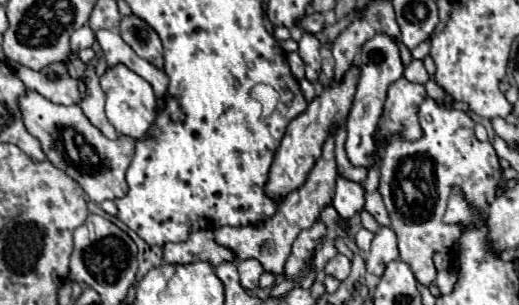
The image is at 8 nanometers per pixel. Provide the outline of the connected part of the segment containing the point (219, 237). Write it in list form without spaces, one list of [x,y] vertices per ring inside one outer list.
[[[329,138],[323,144],[323,156],[315,162],[313,170],[309,172],[305,184],[297,188],[297,192],[291,192],[279,206],[277,214],[261,224],[251,224],[251,226],[241,226],[241,228],[231,228],[223,226],[215,230],[215,240],[221,246],[227,246],[235,252],[237,260],[243,258],[255,258],[263,264],[263,268],[275,276],[283,274],[285,262],[291,256],[293,240],[299,236],[301,230],[311,228],[321,212],[333,204],[333,194],[335,194],[335,182],[337,182],[337,164],[335,164],[335,152],[333,152],[333,138]]]

